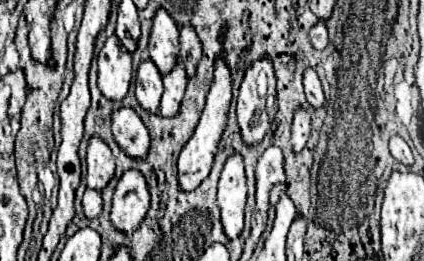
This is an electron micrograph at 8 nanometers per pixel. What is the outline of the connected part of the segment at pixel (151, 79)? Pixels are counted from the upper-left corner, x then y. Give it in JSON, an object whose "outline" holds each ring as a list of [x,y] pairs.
{"outline":[[[147,59],[139,65],[135,87],[137,87],[135,95],[137,95],[139,105],[151,113],[157,113],[161,93],[163,93],[163,83],[161,83],[161,73],[151,59]]]}

